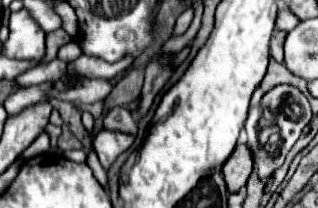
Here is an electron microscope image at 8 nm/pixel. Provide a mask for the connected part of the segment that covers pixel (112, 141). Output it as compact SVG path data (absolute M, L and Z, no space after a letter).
M103 129L95 135L93 146L101 165L105 169L109 169L109 165L117 159L117 155L127 151L133 145L133 141L135 141L135 135Z

